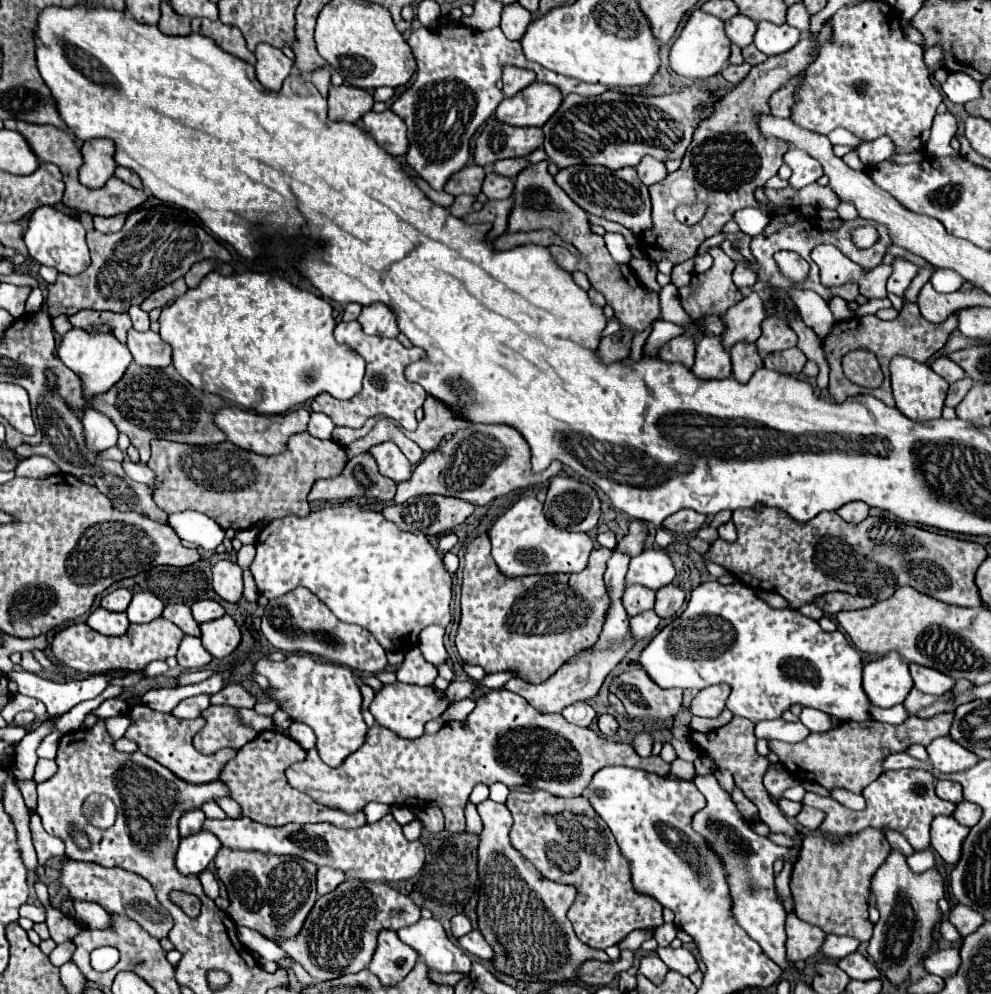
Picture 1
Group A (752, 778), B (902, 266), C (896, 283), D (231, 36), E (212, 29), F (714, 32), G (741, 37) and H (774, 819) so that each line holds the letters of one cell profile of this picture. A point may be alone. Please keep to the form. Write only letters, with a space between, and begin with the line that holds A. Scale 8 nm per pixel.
A H
B C
D E
F
G

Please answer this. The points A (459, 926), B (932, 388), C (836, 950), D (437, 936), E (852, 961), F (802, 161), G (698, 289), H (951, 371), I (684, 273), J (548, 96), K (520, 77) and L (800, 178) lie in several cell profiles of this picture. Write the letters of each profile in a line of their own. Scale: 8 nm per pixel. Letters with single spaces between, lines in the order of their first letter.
A
B
C
D
E
F L
G
H
I
J
K

